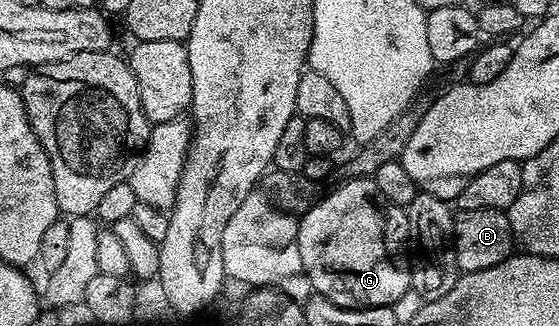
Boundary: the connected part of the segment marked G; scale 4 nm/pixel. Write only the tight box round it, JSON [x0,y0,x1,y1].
[297,178,411,308]

